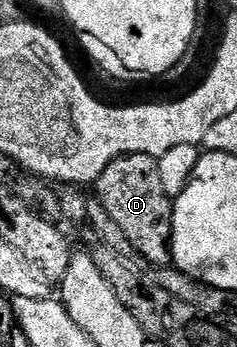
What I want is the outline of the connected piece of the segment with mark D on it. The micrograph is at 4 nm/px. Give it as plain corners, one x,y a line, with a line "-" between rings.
123,154
115,158
102,172
102,176
94,184
95,201
110,212
110,220
126,232
126,240
130,240
133,248
141,254
149,266
168,268
172,261
172,207
174,199
166,196
166,188
162,188
162,180
158,177
157,159
145,154

